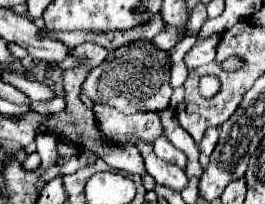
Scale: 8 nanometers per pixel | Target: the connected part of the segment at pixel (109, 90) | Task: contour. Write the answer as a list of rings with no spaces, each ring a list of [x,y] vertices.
[[[137,40],[135,44],[127,44],[115,52],[109,52],[109,56],[97,66],[93,68],[83,86],[81,86],[83,94],[95,102],[95,104],[107,104],[111,108],[117,108],[123,114],[135,114],[135,112],[161,112],[169,106],[169,98],[173,94],[171,86],[169,86],[169,56],[163,50],[157,50],[149,40]]]

